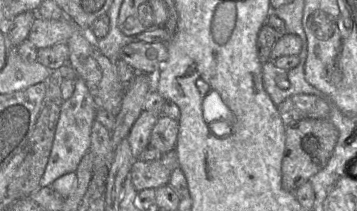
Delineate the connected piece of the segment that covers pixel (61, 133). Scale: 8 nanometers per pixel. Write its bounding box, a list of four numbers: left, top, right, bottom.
[39,77,97,186]

